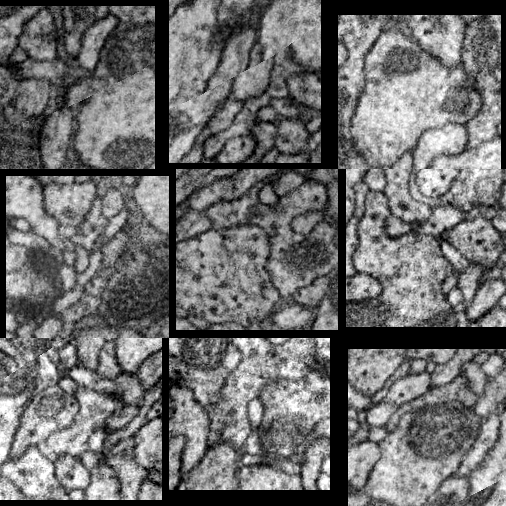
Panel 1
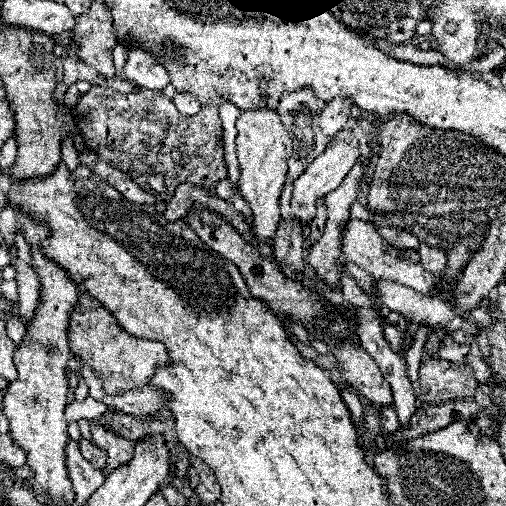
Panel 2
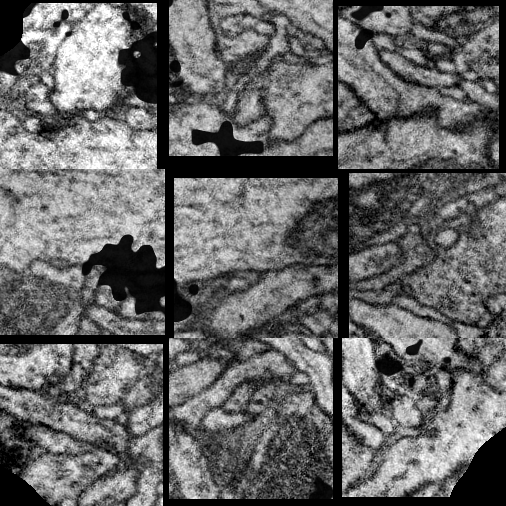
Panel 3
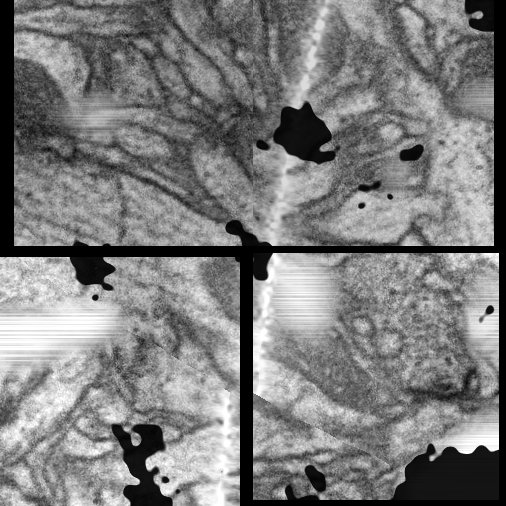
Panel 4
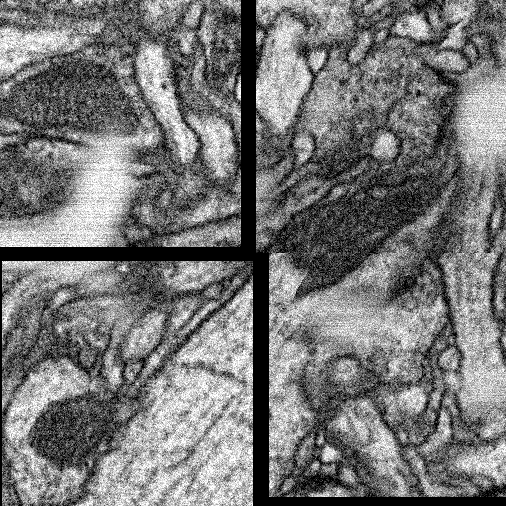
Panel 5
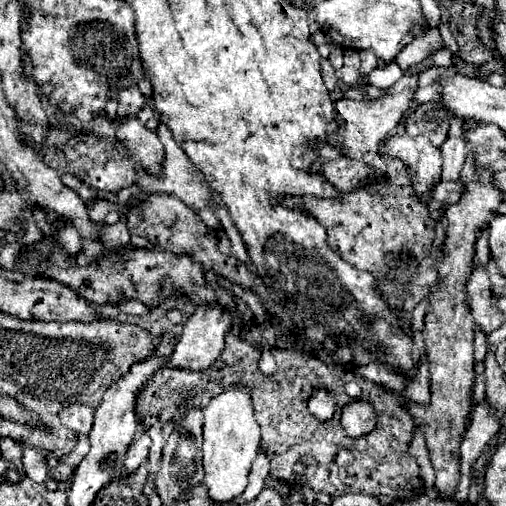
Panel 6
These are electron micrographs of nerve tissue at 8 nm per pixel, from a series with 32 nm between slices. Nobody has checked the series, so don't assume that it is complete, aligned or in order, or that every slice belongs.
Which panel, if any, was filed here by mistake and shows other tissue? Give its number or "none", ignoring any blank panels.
1

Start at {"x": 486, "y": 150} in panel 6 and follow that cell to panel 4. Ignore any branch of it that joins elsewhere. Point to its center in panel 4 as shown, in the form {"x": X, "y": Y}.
{"x": 120, "y": 503}

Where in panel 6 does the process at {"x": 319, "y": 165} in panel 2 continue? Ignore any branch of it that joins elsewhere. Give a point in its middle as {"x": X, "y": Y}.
{"x": 202, "y": 339}

